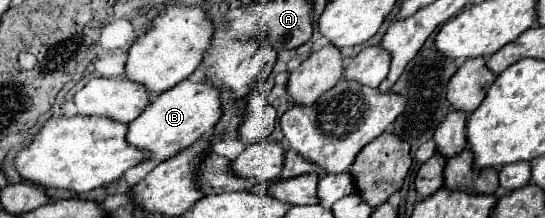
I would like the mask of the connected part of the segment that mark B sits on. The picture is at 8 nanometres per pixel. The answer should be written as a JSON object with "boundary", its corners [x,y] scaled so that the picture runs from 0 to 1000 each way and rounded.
{"boundary":[[[341,358],[319,404],[290,431],[279,477],[235,569],[235,651],[261,688],[272,688],[275,734],[305,734],[356,661],[371,615],[385,606],[404,550],[404,532],[404,422],[374,367]]]}

